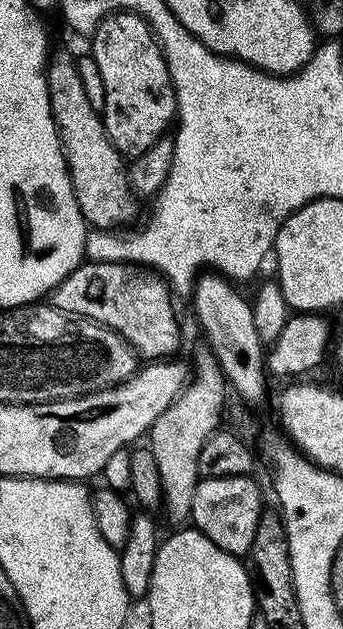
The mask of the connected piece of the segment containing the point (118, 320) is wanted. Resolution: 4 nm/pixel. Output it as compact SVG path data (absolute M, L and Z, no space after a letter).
M94 260L81 263L56 289L50 293L52 307L60 312L69 313L77 318L100 324L112 332L118 333L135 350L137 357L155 362L171 357L180 344L180 324L172 317L173 291L163 276L139 264L119 264Z

